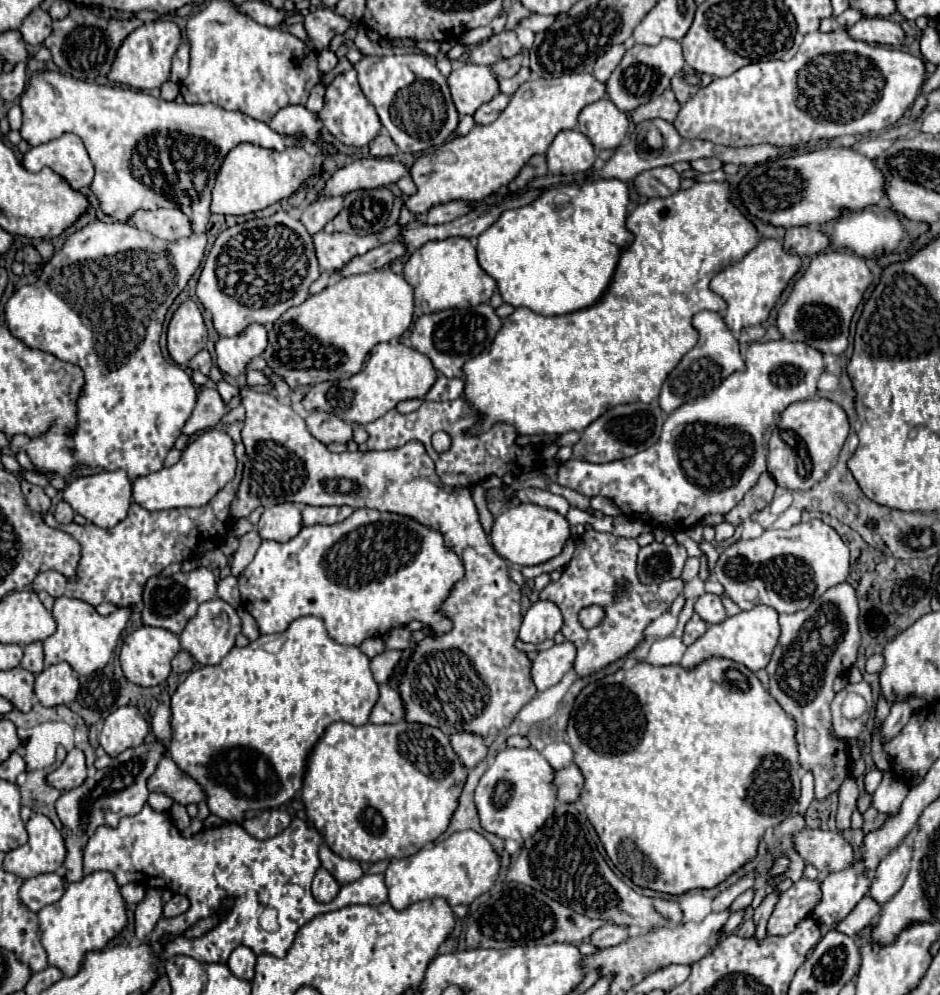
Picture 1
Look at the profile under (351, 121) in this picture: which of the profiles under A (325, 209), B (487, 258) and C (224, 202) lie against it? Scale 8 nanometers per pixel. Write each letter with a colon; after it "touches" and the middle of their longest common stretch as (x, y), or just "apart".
A: apart
B: apart
C: apart

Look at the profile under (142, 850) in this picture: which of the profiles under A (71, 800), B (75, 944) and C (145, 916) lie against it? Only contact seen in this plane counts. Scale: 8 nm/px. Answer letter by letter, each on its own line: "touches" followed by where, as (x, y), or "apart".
A: touches (109, 826)
B: touches (105, 870)
C: touches (153, 929)

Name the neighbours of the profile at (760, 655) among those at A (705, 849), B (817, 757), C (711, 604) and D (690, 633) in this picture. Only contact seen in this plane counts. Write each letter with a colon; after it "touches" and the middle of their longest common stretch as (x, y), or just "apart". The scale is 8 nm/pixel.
A: touches (720, 657)
B: touches (777, 640)
C: touches (718, 622)
D: touches (699, 637)

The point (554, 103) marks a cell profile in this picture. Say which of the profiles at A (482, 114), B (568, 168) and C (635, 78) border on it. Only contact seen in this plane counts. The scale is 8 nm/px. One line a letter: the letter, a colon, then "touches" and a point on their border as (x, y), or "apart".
A: touches (497, 117)
B: touches (555, 137)
C: touches (606, 89)

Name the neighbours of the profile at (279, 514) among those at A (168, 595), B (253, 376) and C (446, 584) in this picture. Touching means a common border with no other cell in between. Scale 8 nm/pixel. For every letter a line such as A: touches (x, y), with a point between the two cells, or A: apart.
A: apart
B: apart
C: touches (284, 542)

